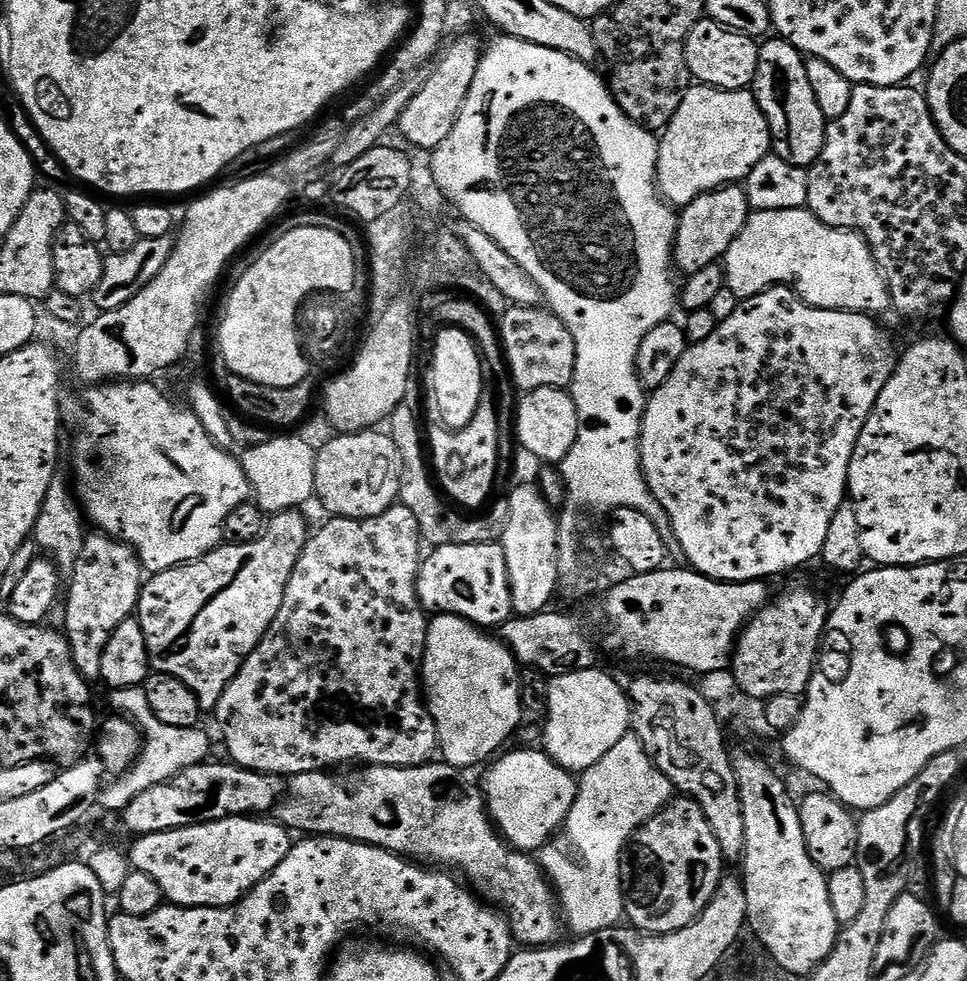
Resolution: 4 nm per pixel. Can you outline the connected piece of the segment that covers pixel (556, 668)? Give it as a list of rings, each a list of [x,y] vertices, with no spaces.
[[[545,610],[533,616],[519,616],[499,625],[498,636],[516,655],[517,661],[529,669],[547,674],[549,677],[561,676],[573,669],[590,668],[597,663],[596,648],[584,628],[572,616],[564,612]]]

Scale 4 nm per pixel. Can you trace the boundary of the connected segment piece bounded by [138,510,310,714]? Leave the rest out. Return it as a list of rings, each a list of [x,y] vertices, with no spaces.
[[[277,512],[267,521],[264,532],[254,542],[224,542],[202,558],[147,577],[144,589],[140,591],[138,619],[146,638],[151,671],[165,672],[178,678],[178,682],[186,682],[198,698],[201,713],[208,714],[215,710],[226,686],[230,686],[244,664],[244,659],[263,642],[266,630],[270,630],[274,618],[278,618],[286,588],[310,535],[310,527],[304,521],[302,512]]]

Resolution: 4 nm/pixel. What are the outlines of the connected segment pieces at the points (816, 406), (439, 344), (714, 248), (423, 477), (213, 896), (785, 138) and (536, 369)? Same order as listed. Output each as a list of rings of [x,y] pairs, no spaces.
[[[783,286],[768,288],[762,294],[751,296],[748,300],[740,301],[738,310],[734,310],[734,314],[730,314],[730,318],[719,321],[714,330],[714,334],[710,334],[710,338],[706,338],[706,342],[689,344],[686,354],[682,354],[678,366],[674,366],[674,374],[670,374],[670,378],[664,385],[655,389],[655,391],[647,397],[644,410],[644,421],[640,427],[640,465],[644,471],[646,482],[652,491],[653,498],[656,500],[657,504],[663,506],[665,514],[668,515],[670,532],[676,535],[676,540],[680,543],[680,548],[684,551],[685,558],[689,560],[685,561],[687,561],[695,571],[700,572],[704,576],[709,576],[712,580],[724,580],[727,584],[741,584],[742,582],[750,582],[751,580],[763,580],[768,582],[771,581],[771,576],[780,576],[783,572],[792,572],[795,568],[800,568],[803,564],[810,563],[812,559],[815,561],[817,557],[819,557],[821,550],[824,549],[826,534],[830,534],[830,526],[834,522],[834,514],[846,500],[848,471],[850,470],[852,455],[854,454],[854,446],[862,434],[862,426],[866,426],[866,422],[870,418],[870,414],[878,402],[878,394],[882,394],[886,382],[890,382],[892,372],[896,369],[898,348],[896,352],[895,346],[892,345],[891,338],[884,333],[883,326],[876,320],[879,319],[873,318],[866,312],[839,312],[838,310],[815,308],[814,306],[810,306],[796,292],[793,292],[791,288]]]
[[[441,327],[439,331],[440,333],[436,336],[436,345],[432,348],[432,392],[436,395],[436,412],[440,415],[439,423],[449,430],[455,430],[458,428],[464,428],[468,425],[468,423],[474,418],[474,414],[478,410],[481,400],[485,399],[486,392],[484,392],[484,372],[486,376],[486,368],[482,363],[482,353],[480,349],[476,347],[475,340],[473,340],[472,337],[464,331],[464,329]]]
[[[740,186],[718,188],[687,204],[679,213],[676,226],[675,267],[679,271],[681,268],[684,274],[691,274],[702,270],[702,266],[723,261],[734,238],[738,238],[742,226],[748,221],[749,211],[748,196]]]
[[[405,402],[399,408],[393,410],[390,417],[390,425],[392,424],[390,435],[398,446],[400,457],[404,463],[404,473],[400,479],[399,503],[407,506],[414,513],[414,518],[418,518],[421,537],[427,543],[429,540],[429,545],[437,548],[450,546],[451,544],[454,546],[470,546],[471,544],[494,544],[500,542],[508,520],[507,499],[501,498],[500,501],[497,499],[491,505],[491,508],[493,507],[492,512],[485,511],[483,514],[465,514],[463,511],[453,507],[438,491],[437,485],[430,475],[430,468],[426,463],[426,444],[422,439],[422,432],[420,436],[420,424],[416,421],[416,412],[411,408],[410,404]]]
[[[251,815],[227,816],[214,822],[141,836],[131,842],[131,867],[142,874],[150,874],[169,905],[228,908],[265,880],[282,858],[290,854],[294,836],[275,819]]]
[[[767,40],[760,44],[754,95],[772,131],[772,152],[786,162],[807,170],[822,154],[826,121],[822,110],[818,110],[818,98],[814,98],[810,78],[806,76],[804,53],[788,40]]]
[[[540,306],[509,307],[508,312],[499,317],[498,331],[500,343],[504,345],[504,358],[508,362],[508,376],[521,393],[533,392],[539,388],[567,389],[571,385],[576,369],[576,343],[568,327],[552,311]]]

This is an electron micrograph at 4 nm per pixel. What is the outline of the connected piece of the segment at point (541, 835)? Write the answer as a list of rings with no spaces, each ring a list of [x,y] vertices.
[[[532,746],[521,747],[521,752],[508,752],[484,776],[482,791],[488,815],[501,836],[514,848],[536,854],[536,851],[565,827],[574,806],[578,780],[573,773],[555,764],[548,753]]]

